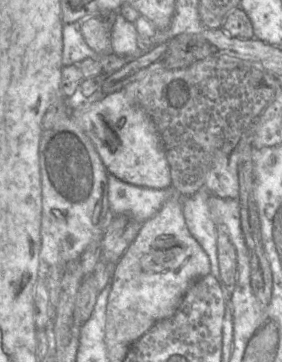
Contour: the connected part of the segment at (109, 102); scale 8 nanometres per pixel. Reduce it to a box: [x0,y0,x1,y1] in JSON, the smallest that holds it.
[69,89,170,188]

